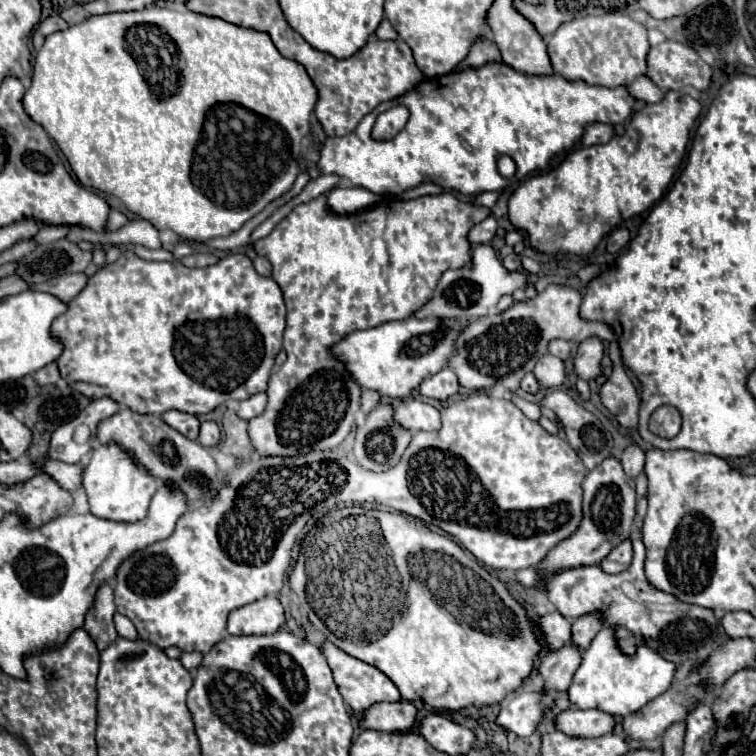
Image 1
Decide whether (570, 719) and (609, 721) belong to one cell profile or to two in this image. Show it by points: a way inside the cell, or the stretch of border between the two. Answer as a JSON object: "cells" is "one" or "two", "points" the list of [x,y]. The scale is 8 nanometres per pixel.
{"cells":"one","points":[[578,729],[603,725]]}

